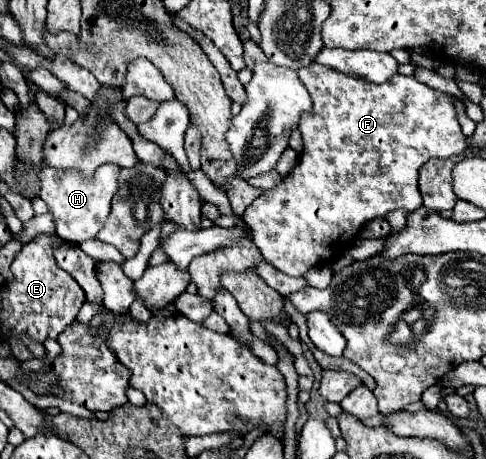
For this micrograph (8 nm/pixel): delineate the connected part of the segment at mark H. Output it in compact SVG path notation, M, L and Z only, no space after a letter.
M105 163L95 171L93 179L86 178L79 171L49 169L39 173L41 179L41 193L39 197L47 203L49 213L55 221L55 233L69 241L69 243L83 243L87 239L93 239L99 229L105 225L105 219L109 215L109 205L113 195L119 191L119 171L121 167L115 163Z

